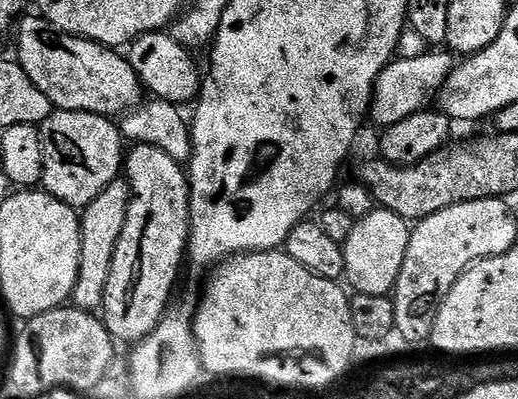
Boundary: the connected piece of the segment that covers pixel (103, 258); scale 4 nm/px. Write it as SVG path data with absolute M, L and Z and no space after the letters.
M118 178L82 209L78 228L80 245L76 255L74 282L71 283L71 290L67 291L68 300L81 300L78 298L101 300L103 298L111 272L113 254L120 236L117 227L122 224L130 199L130 185L124 179Z

